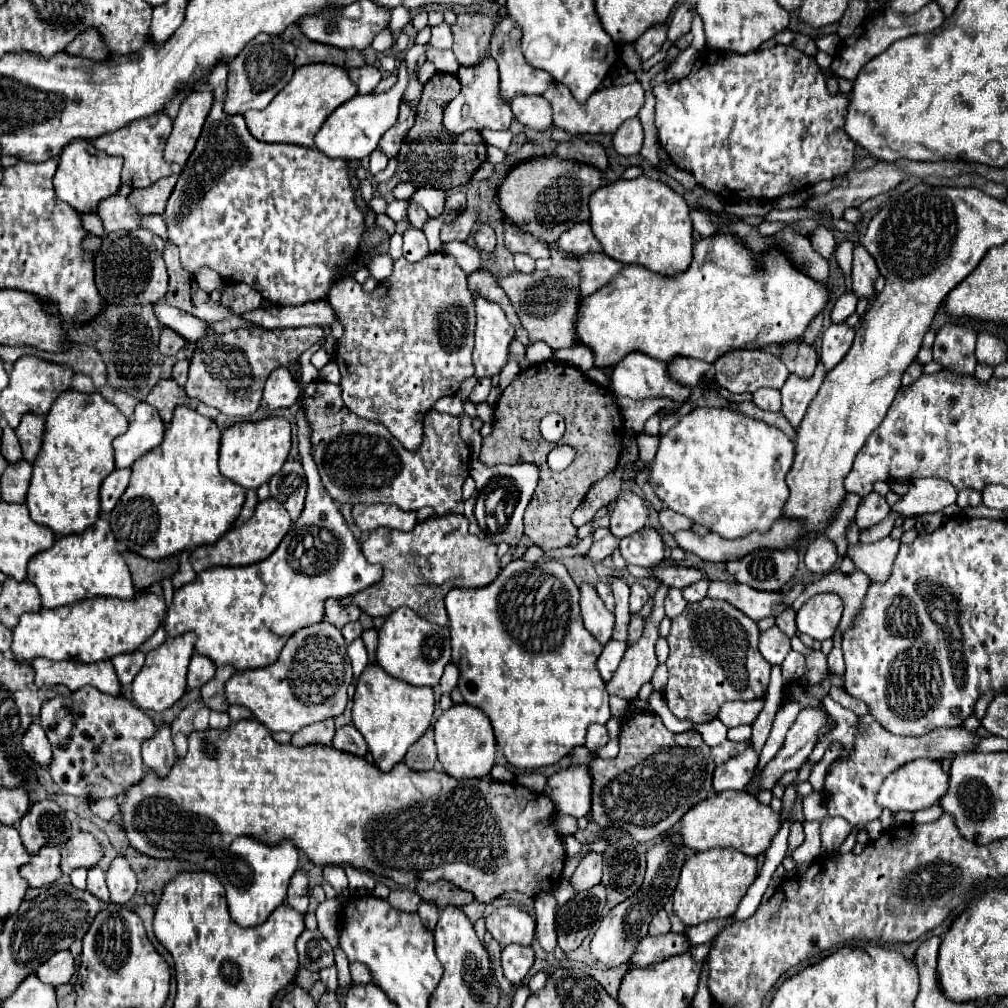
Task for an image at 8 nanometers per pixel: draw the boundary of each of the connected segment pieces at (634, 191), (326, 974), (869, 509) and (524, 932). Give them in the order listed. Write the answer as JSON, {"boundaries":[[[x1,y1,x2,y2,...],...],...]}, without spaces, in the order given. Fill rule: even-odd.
{"boundaries":[[[645,176,617,180,595,190,589,198,591,230,601,242,603,252,621,264,641,264,651,272,683,272,691,262,693,226,685,198,661,180]],[[335,966,323,968,323,970,319,972,319,982,323,982,327,990,335,992,335,990,337,990,337,970,335,970]],[[871,492,869,496,865,496,859,508,857,508,857,516,855,516,855,524,859,528,859,532,869,530,873,526,877,526,879,522,883,522,889,516,889,504,886,499,875,492]],[[501,906,485,918,487,930,499,942,499,946,507,944,521,944,529,946,533,940,535,922,533,918,519,910,517,906]]]}

